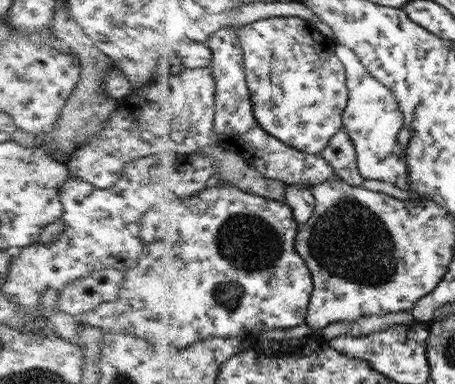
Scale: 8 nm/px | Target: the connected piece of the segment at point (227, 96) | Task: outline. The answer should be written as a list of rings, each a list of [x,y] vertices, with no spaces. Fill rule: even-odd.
[[[234,26],[223,27],[215,31],[208,41],[213,51],[212,71],[217,86],[215,129],[219,133],[218,144],[240,155],[247,164],[265,176],[286,182],[288,186],[301,183],[314,187],[334,179],[337,177],[335,169],[326,158],[300,151],[287,142],[280,141],[259,124],[251,100],[251,90],[247,85],[245,51],[239,38],[239,30]]]

